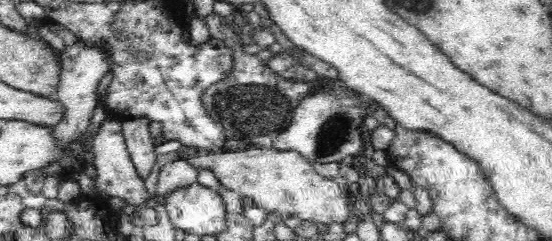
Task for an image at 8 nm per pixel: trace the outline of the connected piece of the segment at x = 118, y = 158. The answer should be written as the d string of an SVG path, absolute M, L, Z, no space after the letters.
M108 116L106 120L103 120L101 126L97 126L97 132L91 138L91 148L94 154L94 165L97 169L97 174L91 181L94 194L100 194L100 196L106 194L109 197L118 196L123 198L127 204L147 208L147 202L149 202L151 195L147 193L143 180L137 176L124 141L122 123L118 118L111 119Z

